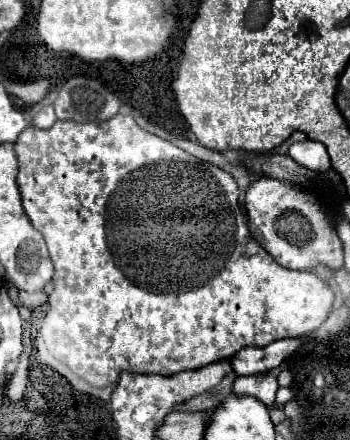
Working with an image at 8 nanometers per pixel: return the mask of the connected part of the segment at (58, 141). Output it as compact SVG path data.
M116 114L106 122L56 122L50 130L40 130L36 126L26 128L16 140L16 156L20 162L18 186L22 194L22 206L34 224L42 232L50 258L54 262L54 292L48 298L48 312L44 316L44 342L48 350L62 360L72 372L84 378L92 386L116 384L122 370L134 374L176 374L182 370L194 370L208 366L218 360L232 358L240 348L246 346L266 346L282 338L302 338L320 328L328 318L334 292L324 280L316 280L308 270L286 270L250 236L246 226L246 216L238 204L238 184L222 168L202 162L182 148L166 142L154 134L142 130L132 116Z

